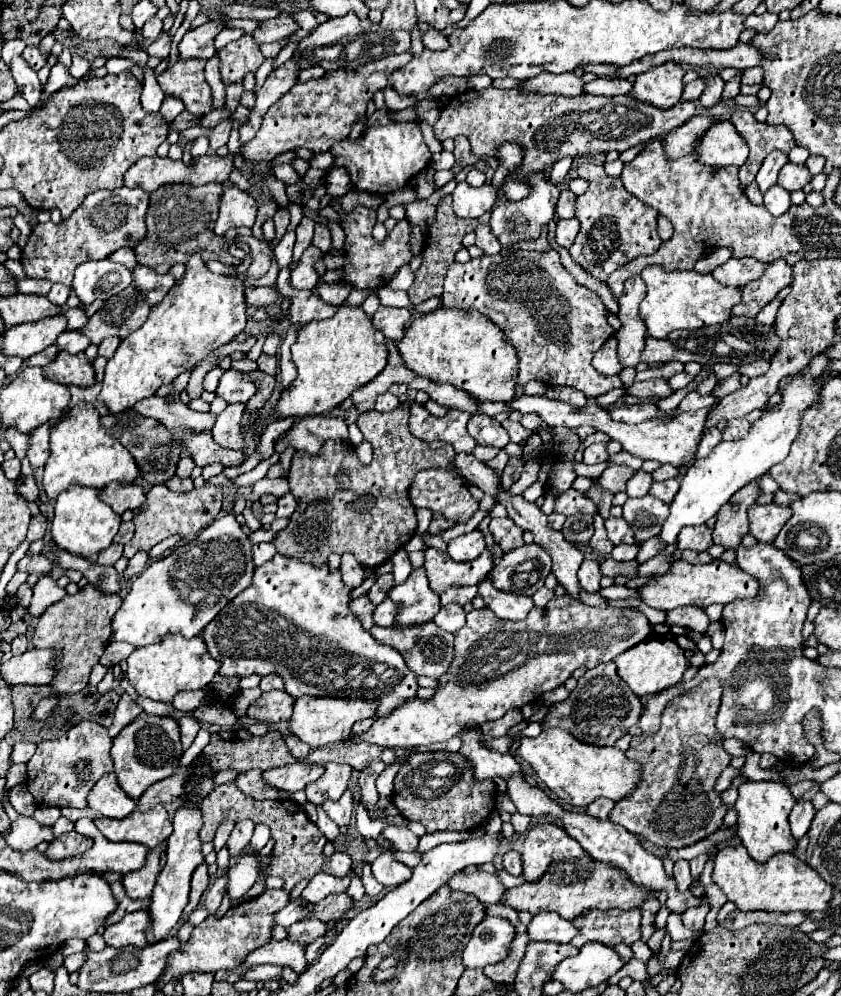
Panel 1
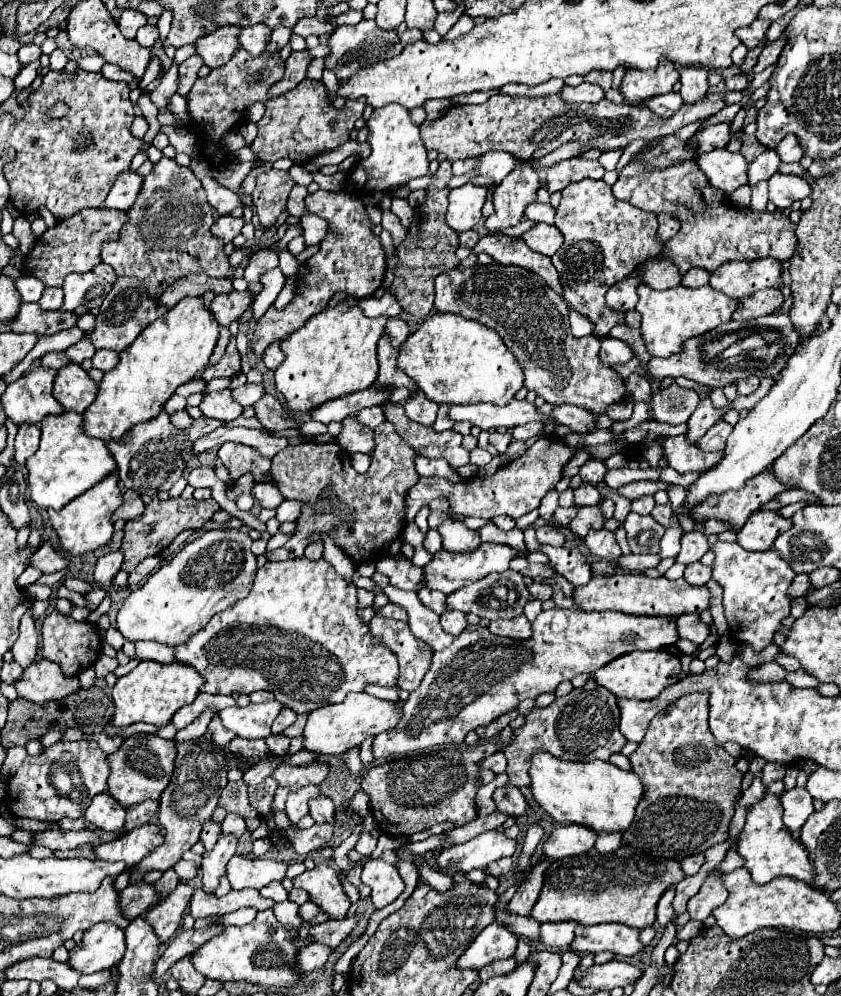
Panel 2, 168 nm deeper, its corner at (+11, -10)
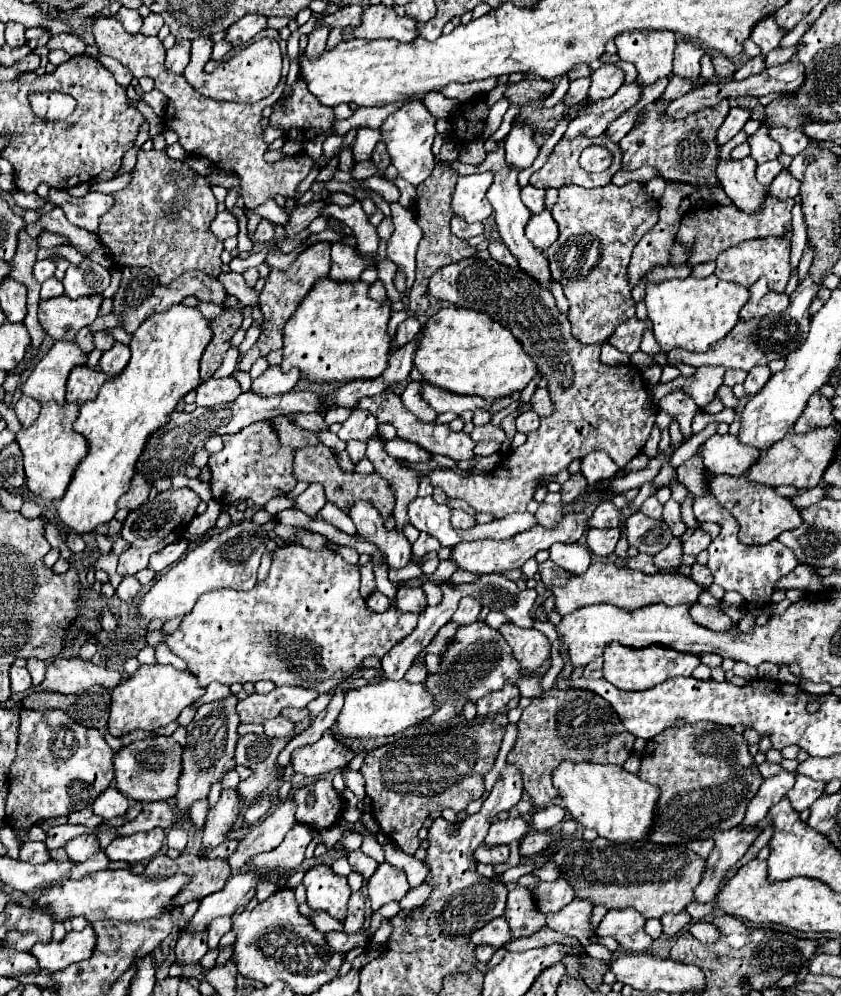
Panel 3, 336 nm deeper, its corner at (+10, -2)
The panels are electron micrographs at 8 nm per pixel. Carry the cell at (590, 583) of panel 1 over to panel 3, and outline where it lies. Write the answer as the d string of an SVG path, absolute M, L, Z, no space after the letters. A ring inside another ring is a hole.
M574 542L574 544L554 544L550 548L550 560L570 574L584 574L592 562L592 556L584 544Z

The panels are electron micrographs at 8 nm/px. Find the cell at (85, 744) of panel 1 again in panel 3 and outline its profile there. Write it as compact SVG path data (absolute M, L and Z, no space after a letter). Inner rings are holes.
M22 710L20 712L20 730L18 730L18 754L10 766L8 774L8 798L6 798L6 820L18 834L18 830L28 830L40 820L54 816L68 816L70 812L84 810L92 806L98 794L102 794L114 780L112 768L114 750L106 744L96 728L86 728L76 724L62 710Z

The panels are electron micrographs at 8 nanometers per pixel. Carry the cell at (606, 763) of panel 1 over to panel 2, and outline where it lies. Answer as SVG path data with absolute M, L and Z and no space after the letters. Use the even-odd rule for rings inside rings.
M551 754L531 758L531 790L539 806L561 824L579 824L597 834L623 832L635 818L635 808L643 798L643 784L633 772L623 772L611 762L563 762Z

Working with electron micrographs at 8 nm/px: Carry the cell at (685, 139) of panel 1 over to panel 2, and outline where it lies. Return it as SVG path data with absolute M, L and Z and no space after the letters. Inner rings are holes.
M715 124L715 126L709 126L705 130L701 130L699 134L693 136L691 140L691 146L697 150L697 154L703 154L703 152L711 152L715 148L725 148L729 144L729 124Z

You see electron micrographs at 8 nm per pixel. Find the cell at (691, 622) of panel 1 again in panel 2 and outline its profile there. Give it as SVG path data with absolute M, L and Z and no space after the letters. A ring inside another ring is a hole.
M683 614L683 616L679 616L677 626L679 626L679 636L681 638L687 638L687 640L697 642L697 644L703 644L711 634L711 628L701 622L699 614Z

